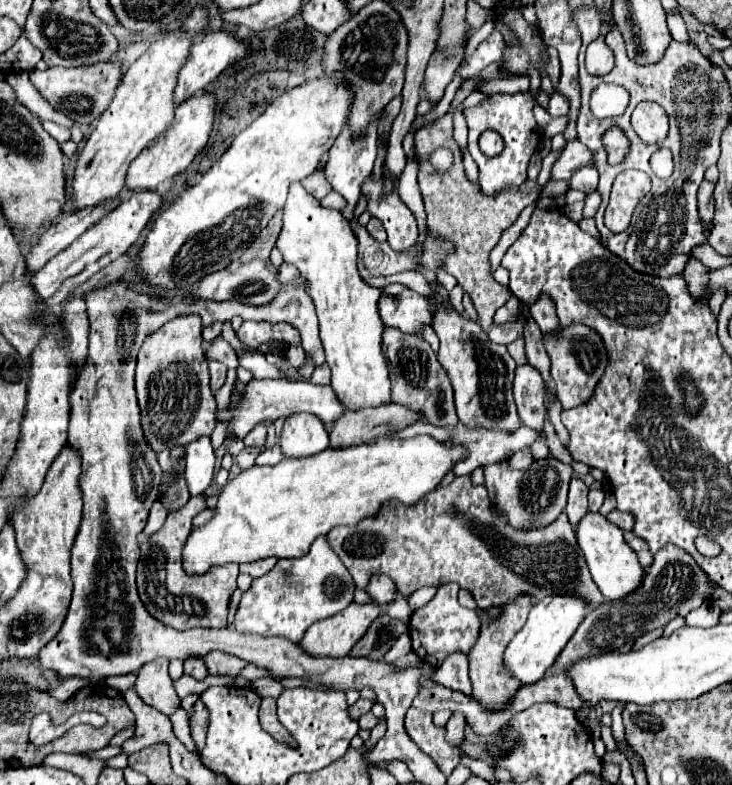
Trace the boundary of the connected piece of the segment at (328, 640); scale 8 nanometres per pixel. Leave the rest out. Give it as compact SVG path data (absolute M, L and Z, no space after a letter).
M351 602L333 618L323 618L321 622L309 626L299 646L313 656L345 656L351 652L355 642L363 638L363 634L379 614L381 606L377 602Z

